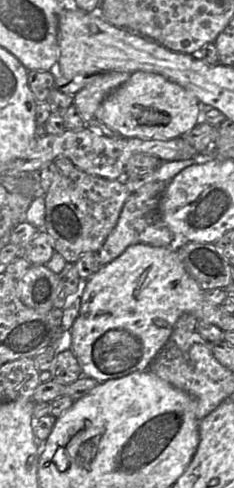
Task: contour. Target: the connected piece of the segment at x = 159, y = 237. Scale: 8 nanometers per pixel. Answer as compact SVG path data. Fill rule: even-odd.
M154 181L131 193L124 203L116 226L98 251L103 266L120 256L133 244L143 243L155 247L176 247L176 237L164 222L160 213L161 199L168 182Z

